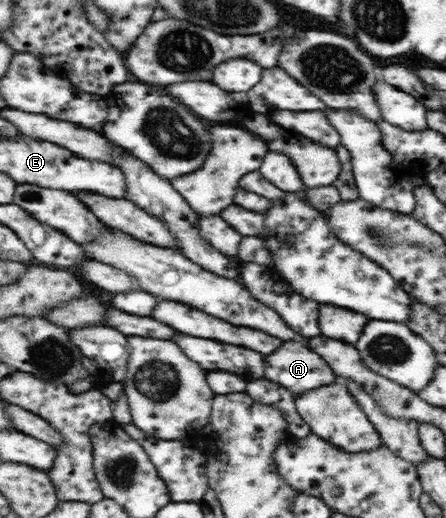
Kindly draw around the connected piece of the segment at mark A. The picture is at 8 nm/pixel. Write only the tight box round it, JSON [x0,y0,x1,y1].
[264,343,340,393]

